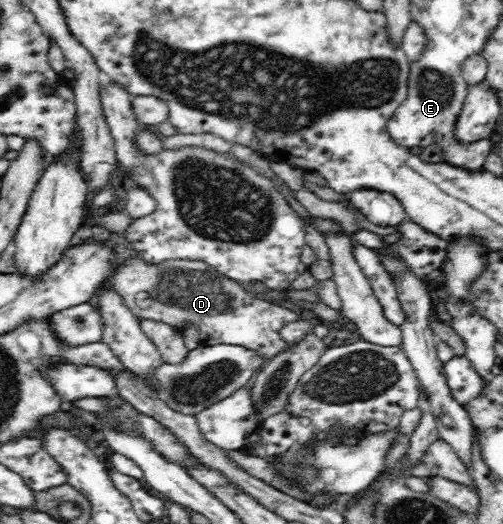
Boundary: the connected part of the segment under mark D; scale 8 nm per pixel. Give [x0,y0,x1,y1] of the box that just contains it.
[110,255,301,361]

